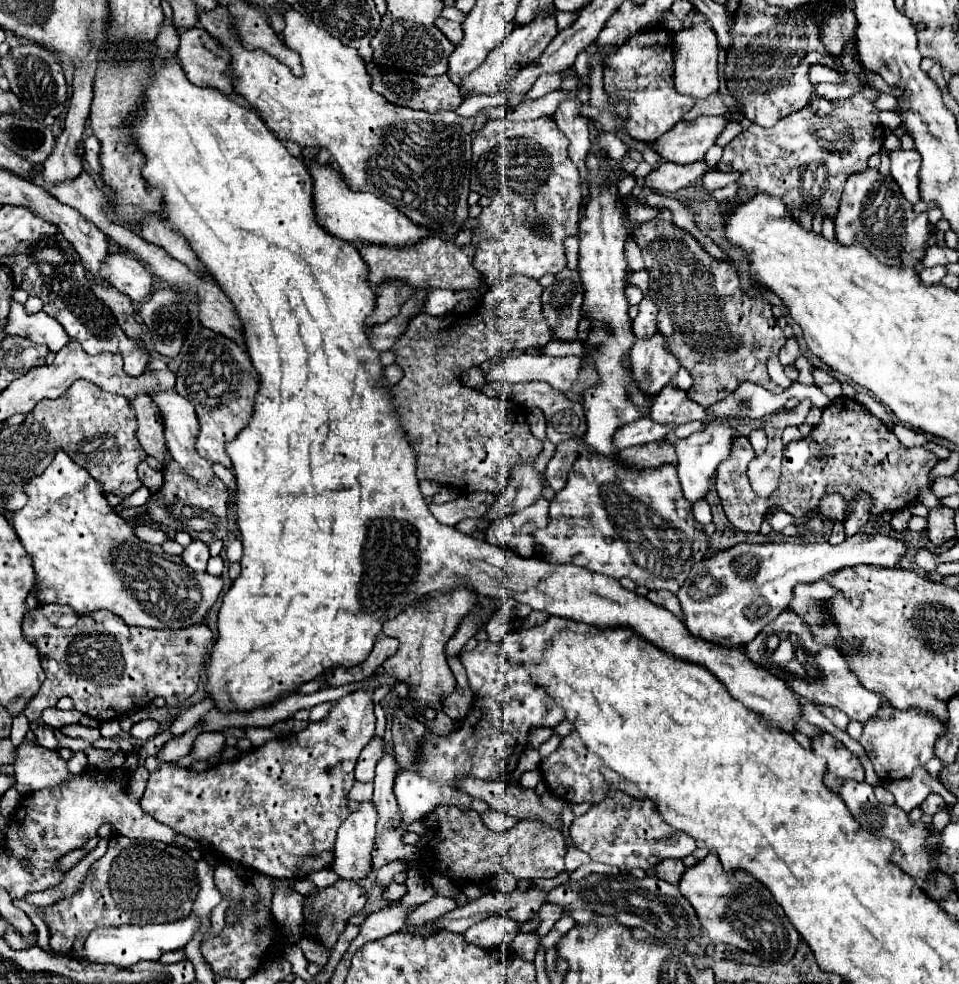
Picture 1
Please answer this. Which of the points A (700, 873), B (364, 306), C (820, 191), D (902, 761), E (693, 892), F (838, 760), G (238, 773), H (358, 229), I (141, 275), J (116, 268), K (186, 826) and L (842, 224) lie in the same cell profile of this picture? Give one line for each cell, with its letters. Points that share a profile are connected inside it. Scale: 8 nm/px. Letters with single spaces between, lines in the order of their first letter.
A E
B
C
D
F
G K
H
I J
L

